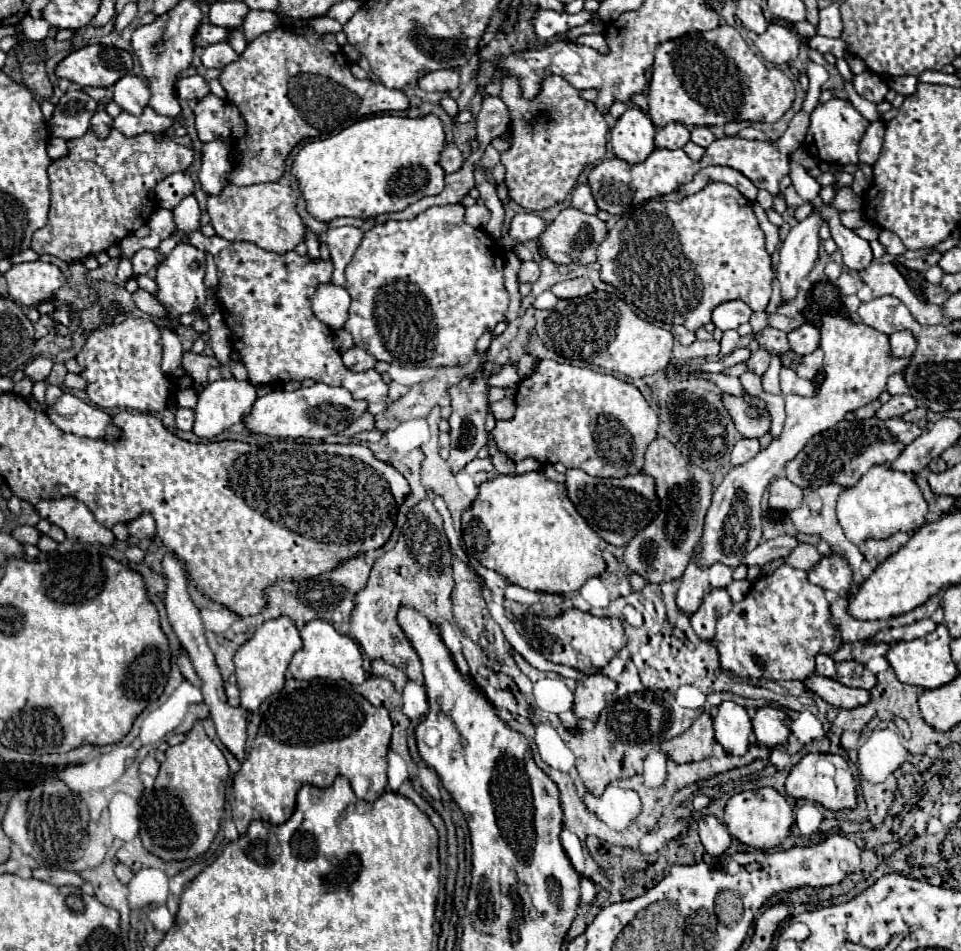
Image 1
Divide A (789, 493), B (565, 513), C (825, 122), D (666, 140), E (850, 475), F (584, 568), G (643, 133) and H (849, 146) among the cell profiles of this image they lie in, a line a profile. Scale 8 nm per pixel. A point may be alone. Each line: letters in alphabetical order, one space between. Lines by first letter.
A
B F
C H
D
E
G

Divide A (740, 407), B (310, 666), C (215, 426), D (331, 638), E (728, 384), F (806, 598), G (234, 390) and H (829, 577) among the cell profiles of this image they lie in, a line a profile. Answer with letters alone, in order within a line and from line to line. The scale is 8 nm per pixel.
A
B D
C G
E
F
H

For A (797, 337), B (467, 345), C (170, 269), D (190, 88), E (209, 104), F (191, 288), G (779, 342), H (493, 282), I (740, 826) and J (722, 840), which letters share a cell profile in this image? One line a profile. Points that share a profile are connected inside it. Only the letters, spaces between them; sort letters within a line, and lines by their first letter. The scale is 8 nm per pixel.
A
B H
C F
D
E
G
I
J

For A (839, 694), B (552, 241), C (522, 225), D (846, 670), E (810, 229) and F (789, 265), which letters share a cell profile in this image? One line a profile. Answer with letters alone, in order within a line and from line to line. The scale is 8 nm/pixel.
A
B
C
D
E F

